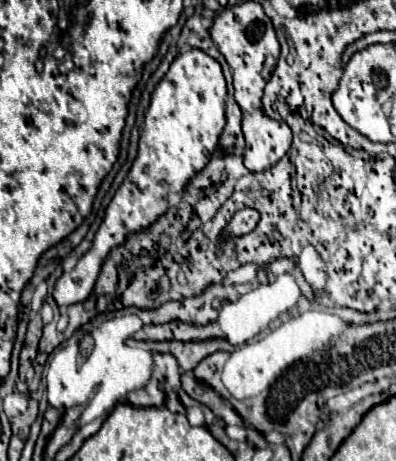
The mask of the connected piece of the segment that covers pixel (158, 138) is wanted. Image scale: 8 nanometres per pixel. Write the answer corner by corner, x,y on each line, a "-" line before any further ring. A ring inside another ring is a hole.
191,48
171,62
167,74
151,94
137,158
109,202
93,246
79,258
71,272
63,272
53,288
53,298
59,306
83,302
93,290
101,262
107,258
111,248
123,244
127,234
143,230
159,218
167,210
167,194
183,192
189,178
193,178
209,162
225,126
225,98
227,84
215,58
199,48

